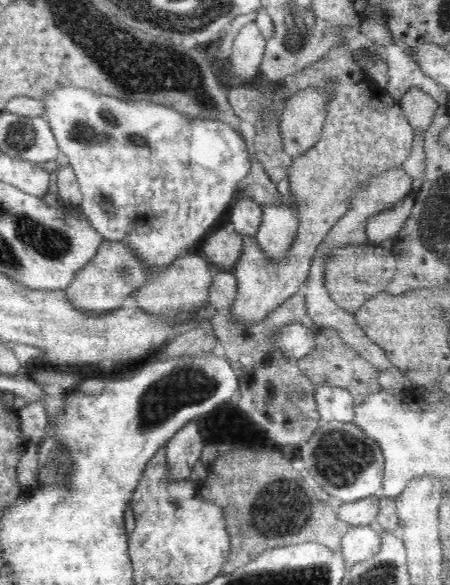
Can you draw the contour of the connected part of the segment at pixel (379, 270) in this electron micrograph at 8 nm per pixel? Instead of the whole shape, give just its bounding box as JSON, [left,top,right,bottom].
[324,243,396,314]

